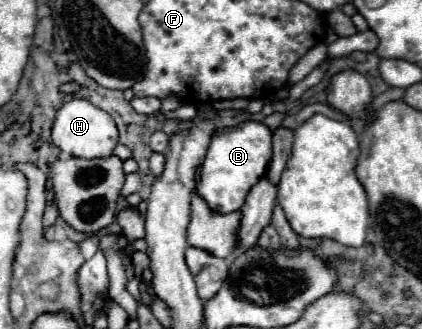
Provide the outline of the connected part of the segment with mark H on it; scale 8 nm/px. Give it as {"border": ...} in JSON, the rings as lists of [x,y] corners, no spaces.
{"border":[[[72,99],[64,103],[56,113],[56,119],[52,125],[52,141],[68,155],[82,157],[82,159],[98,159],[98,157],[112,155],[118,143],[118,131],[116,131],[116,123],[106,111],[94,107],[86,99]]]}

